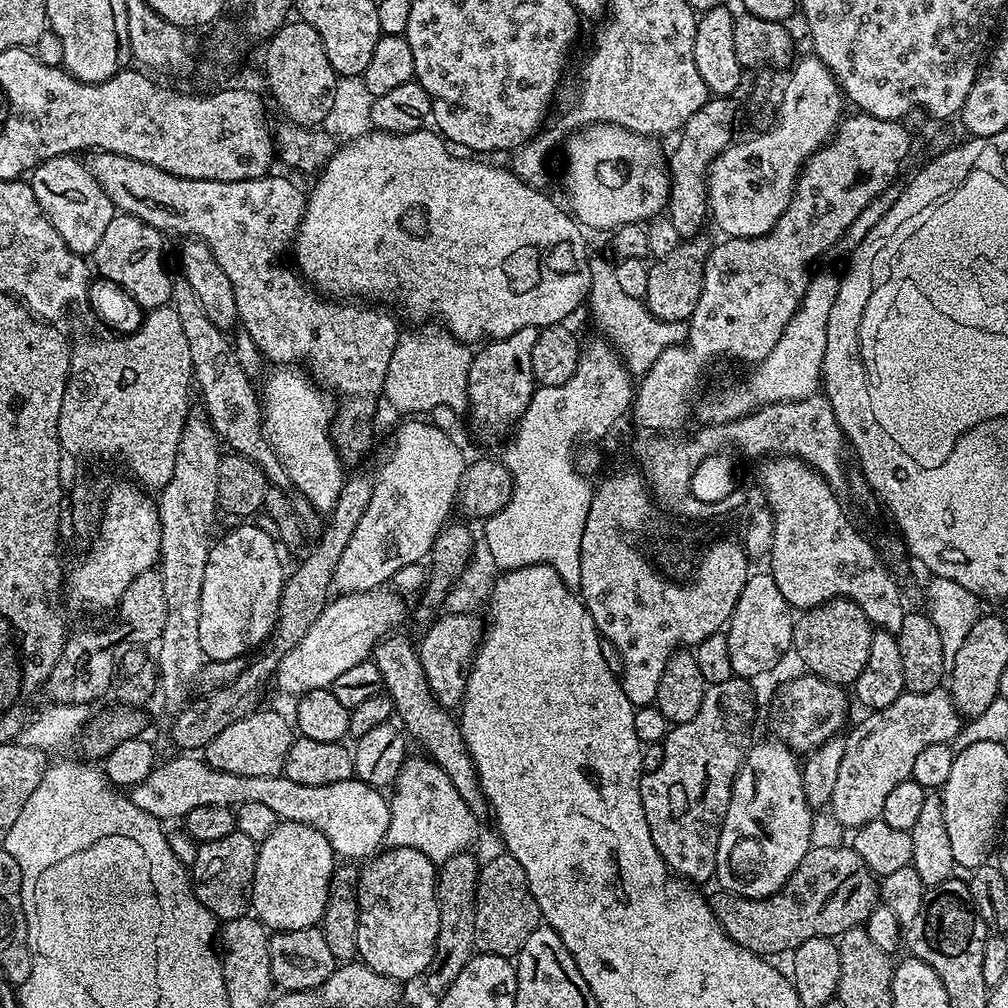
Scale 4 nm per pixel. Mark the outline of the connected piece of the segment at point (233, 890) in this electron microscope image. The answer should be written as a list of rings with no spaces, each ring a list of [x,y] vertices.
[[[240,831],[226,834],[214,842],[200,844],[194,862],[190,865],[190,879],[198,902],[210,910],[217,921],[233,920],[249,915],[250,889],[256,865],[257,841],[246,838]]]

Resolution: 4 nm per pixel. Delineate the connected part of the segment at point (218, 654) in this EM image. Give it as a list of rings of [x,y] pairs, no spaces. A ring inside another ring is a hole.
[[[256,522],[237,523],[240,525],[238,525],[233,532],[226,533],[220,541],[217,539],[208,550],[206,578],[202,578],[202,618],[198,618],[198,639],[202,641],[202,650],[209,661],[241,659],[241,657],[245,655],[243,652],[248,652],[251,648],[258,647],[264,639],[265,643],[265,641],[271,637],[272,630],[276,626],[276,618],[280,615],[280,595],[282,594],[282,586],[284,585],[284,577],[286,575],[286,568],[283,568],[283,566],[280,565],[281,549],[278,547],[277,541],[274,539],[271,531],[268,533],[266,529],[259,528],[258,525],[252,523]]]

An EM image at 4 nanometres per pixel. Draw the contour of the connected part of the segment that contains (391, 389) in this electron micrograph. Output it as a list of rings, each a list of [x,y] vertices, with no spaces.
[[[435,327],[426,329],[421,336],[405,335],[392,355],[386,381],[386,400],[388,396],[394,407],[408,412],[404,414],[428,414],[424,412],[439,404],[456,412],[468,408],[470,352],[447,328]]]

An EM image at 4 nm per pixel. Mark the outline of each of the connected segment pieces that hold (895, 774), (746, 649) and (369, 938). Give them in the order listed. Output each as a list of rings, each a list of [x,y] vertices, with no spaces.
[[[943,687],[929,693],[905,691],[890,706],[869,711],[867,715],[852,733],[847,733],[846,750],[830,805],[837,822],[849,830],[879,820],[890,790],[894,790],[898,782],[911,780],[918,753],[926,750],[926,746],[949,743],[962,727],[962,717],[954,706],[951,691]]]
[[[769,571],[751,573],[743,584],[742,594],[726,626],[731,670],[739,679],[754,678],[772,671],[792,649],[795,613],[780,593]]]
[[[388,848],[365,864],[359,869],[356,886],[360,911],[357,957],[370,970],[397,982],[423,977],[432,965],[438,942],[437,865],[426,854],[409,848]]]

